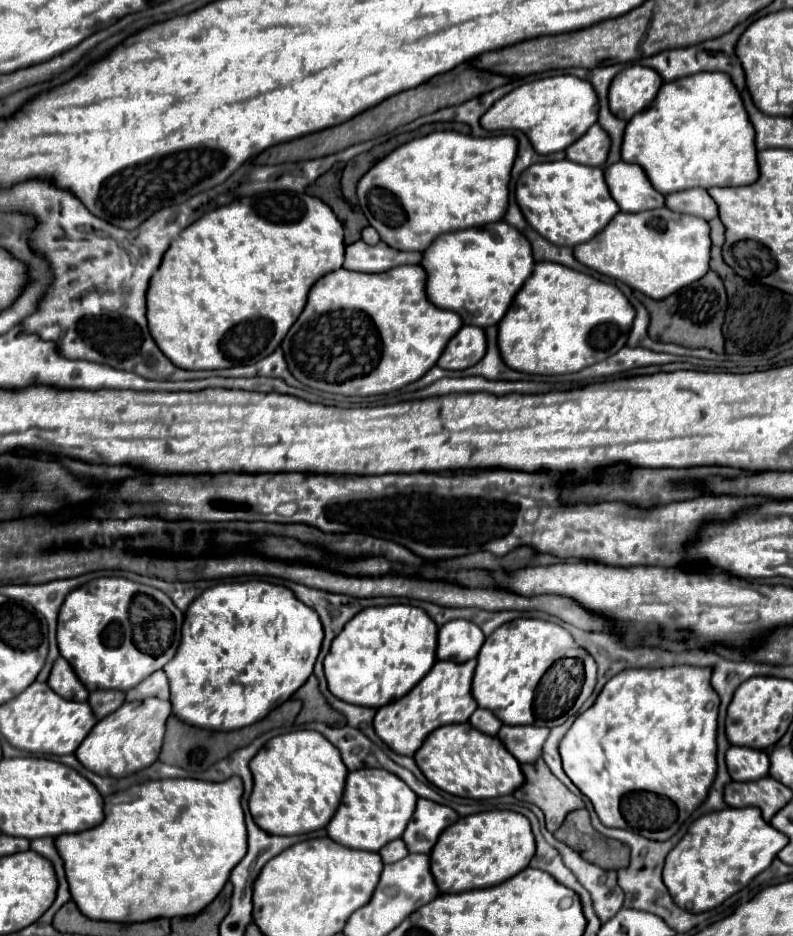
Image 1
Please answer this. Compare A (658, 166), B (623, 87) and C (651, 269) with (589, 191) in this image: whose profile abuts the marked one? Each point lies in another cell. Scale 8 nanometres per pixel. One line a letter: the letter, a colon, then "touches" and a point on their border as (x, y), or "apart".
A: apart
B: apart
C: touches (597, 232)

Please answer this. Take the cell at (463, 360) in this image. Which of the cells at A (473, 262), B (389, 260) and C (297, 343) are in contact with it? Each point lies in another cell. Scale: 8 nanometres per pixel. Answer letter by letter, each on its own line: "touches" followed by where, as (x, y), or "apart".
A: touches (473, 325)
B: apart
C: touches (448, 342)

